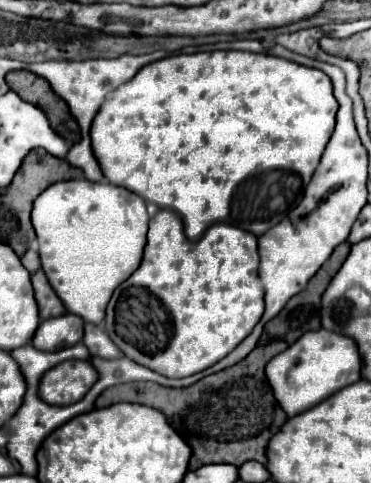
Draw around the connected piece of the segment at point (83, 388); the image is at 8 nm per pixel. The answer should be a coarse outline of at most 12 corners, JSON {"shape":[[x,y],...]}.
{"shape":[[64,361],[40,379],[50,405],[80,401],[96,379],[90,361]]}

